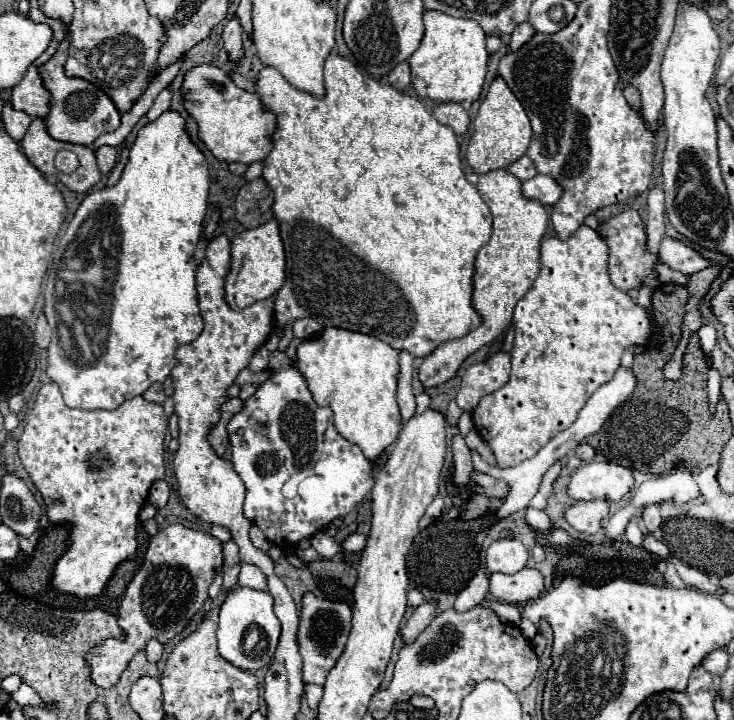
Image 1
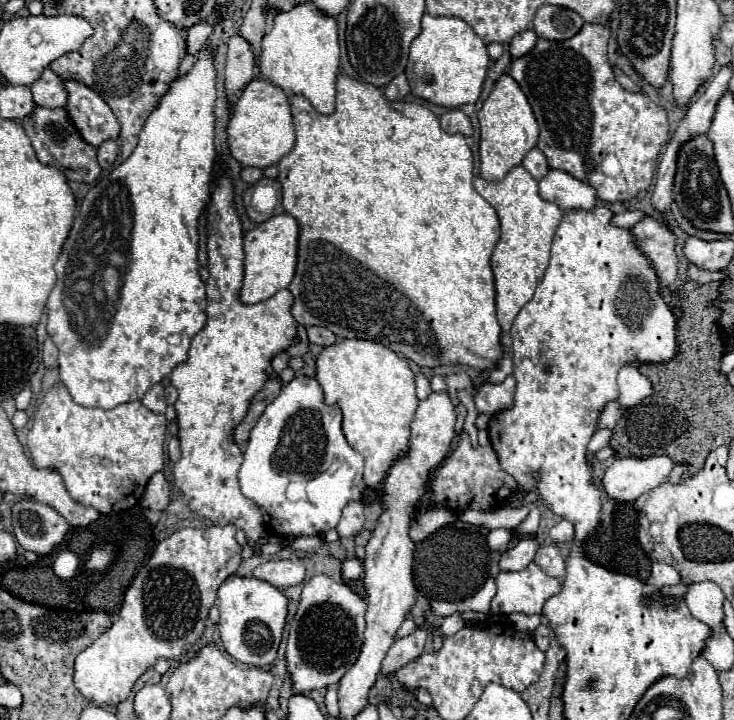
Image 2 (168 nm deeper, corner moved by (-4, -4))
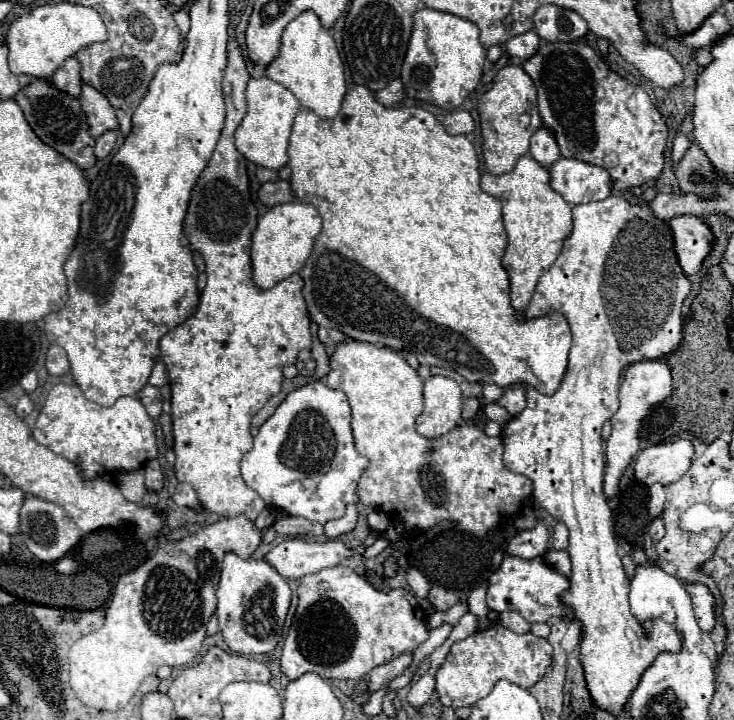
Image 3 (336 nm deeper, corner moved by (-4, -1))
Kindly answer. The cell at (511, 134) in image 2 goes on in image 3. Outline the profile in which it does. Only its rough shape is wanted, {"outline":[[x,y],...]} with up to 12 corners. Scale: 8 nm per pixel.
{"outline":[[518,65],[478,103],[482,153],[504,175],[542,127],[536,87]]}

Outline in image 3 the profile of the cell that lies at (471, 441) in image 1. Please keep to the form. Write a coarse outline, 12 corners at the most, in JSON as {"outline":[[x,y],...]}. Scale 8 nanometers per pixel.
{"outline":[[496,403],[484,407],[490,421],[504,427],[512,417],[504,407]]}

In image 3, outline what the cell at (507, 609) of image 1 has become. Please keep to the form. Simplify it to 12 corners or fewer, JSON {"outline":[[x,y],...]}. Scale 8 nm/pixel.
{"outline":[[456,603],[444,613],[444,621],[456,625],[468,611],[466,603]]}

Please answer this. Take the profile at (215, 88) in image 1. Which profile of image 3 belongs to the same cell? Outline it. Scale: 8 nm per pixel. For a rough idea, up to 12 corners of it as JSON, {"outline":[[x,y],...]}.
{"outline":[[250,79],[236,149],[282,169],[300,101],[280,83]]}

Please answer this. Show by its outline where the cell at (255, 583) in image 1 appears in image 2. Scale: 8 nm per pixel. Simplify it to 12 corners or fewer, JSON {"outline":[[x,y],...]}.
{"outline":[[268,560],[254,576],[284,590],[306,578],[306,564],[296,560]]}

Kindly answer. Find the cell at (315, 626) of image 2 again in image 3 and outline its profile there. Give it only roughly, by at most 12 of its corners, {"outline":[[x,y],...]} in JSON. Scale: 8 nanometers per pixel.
{"outline":[[302,579],[280,667],[360,679],[426,639],[404,589]]}

